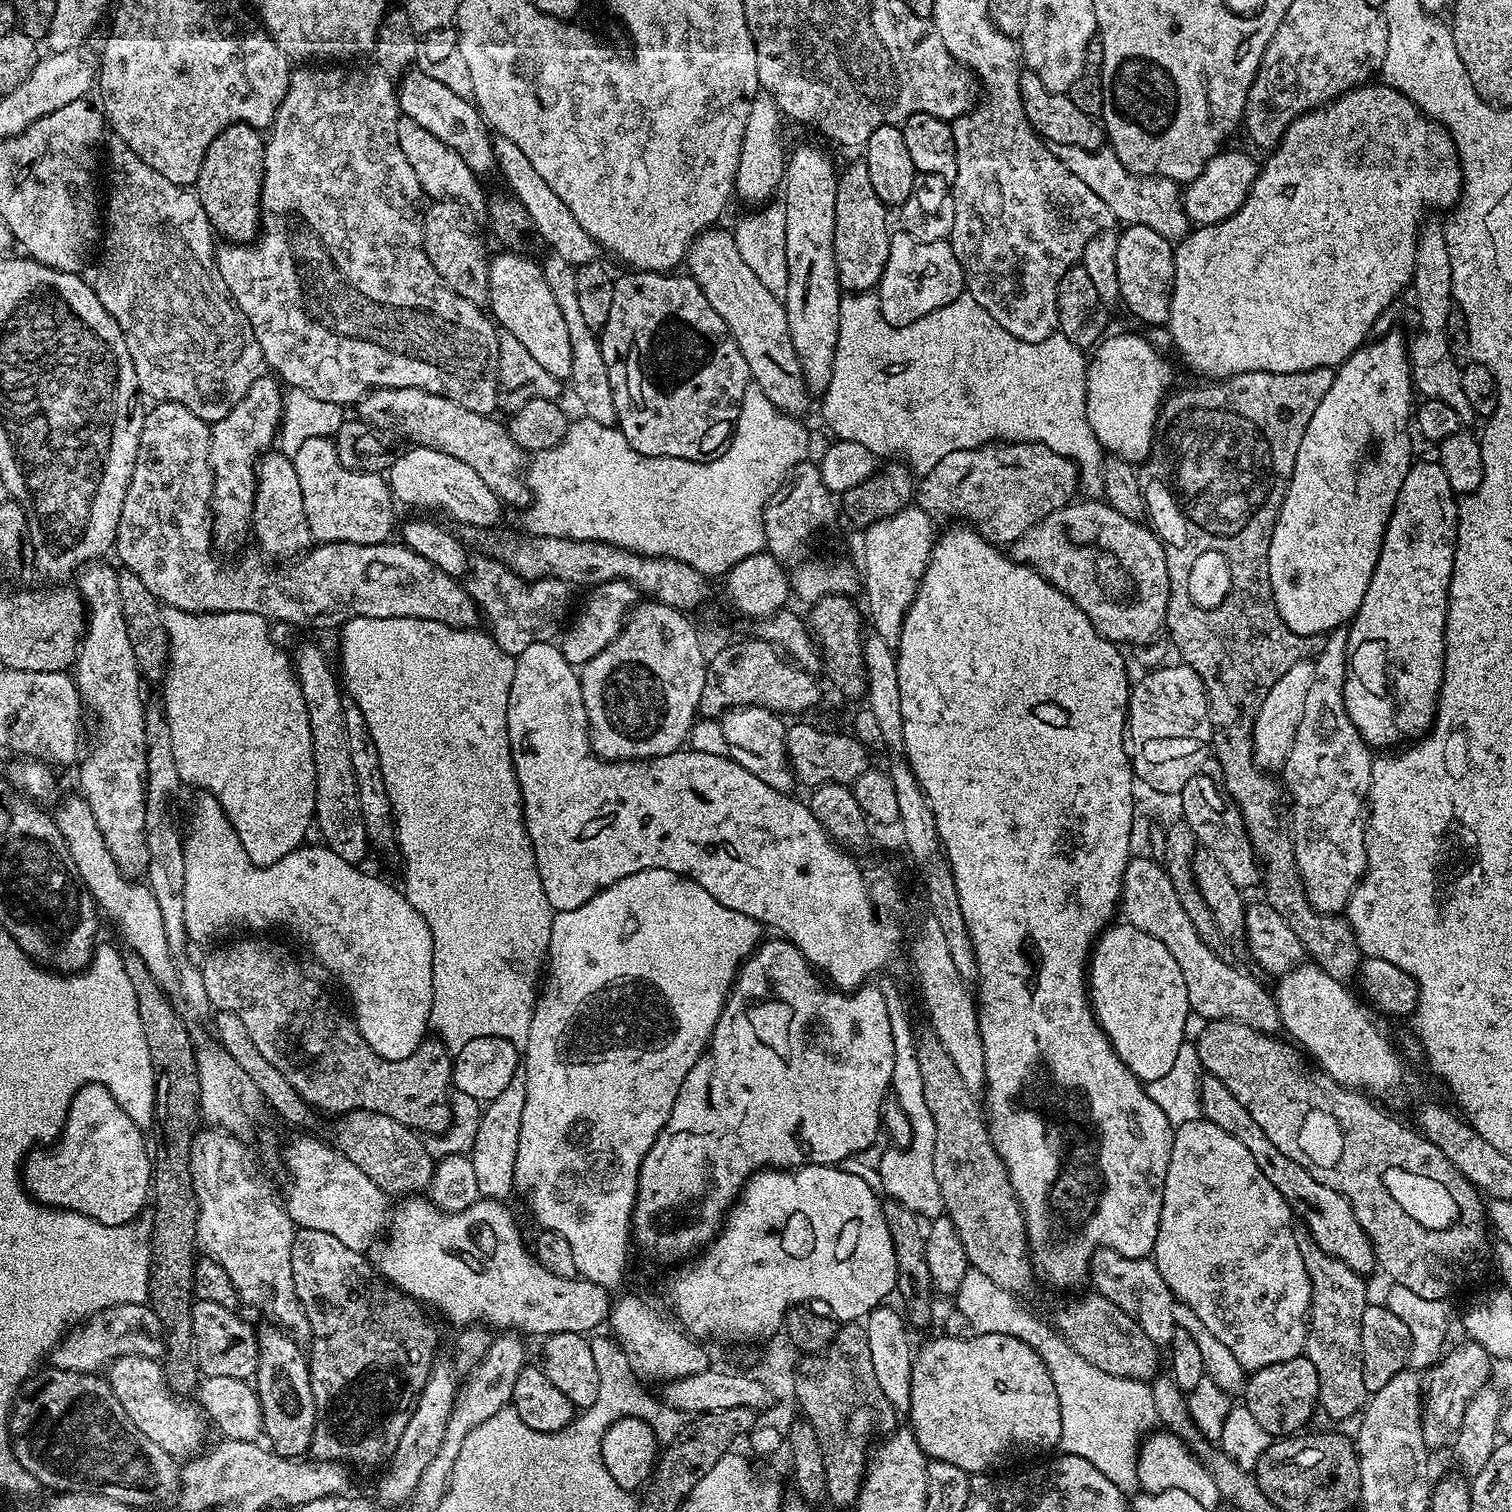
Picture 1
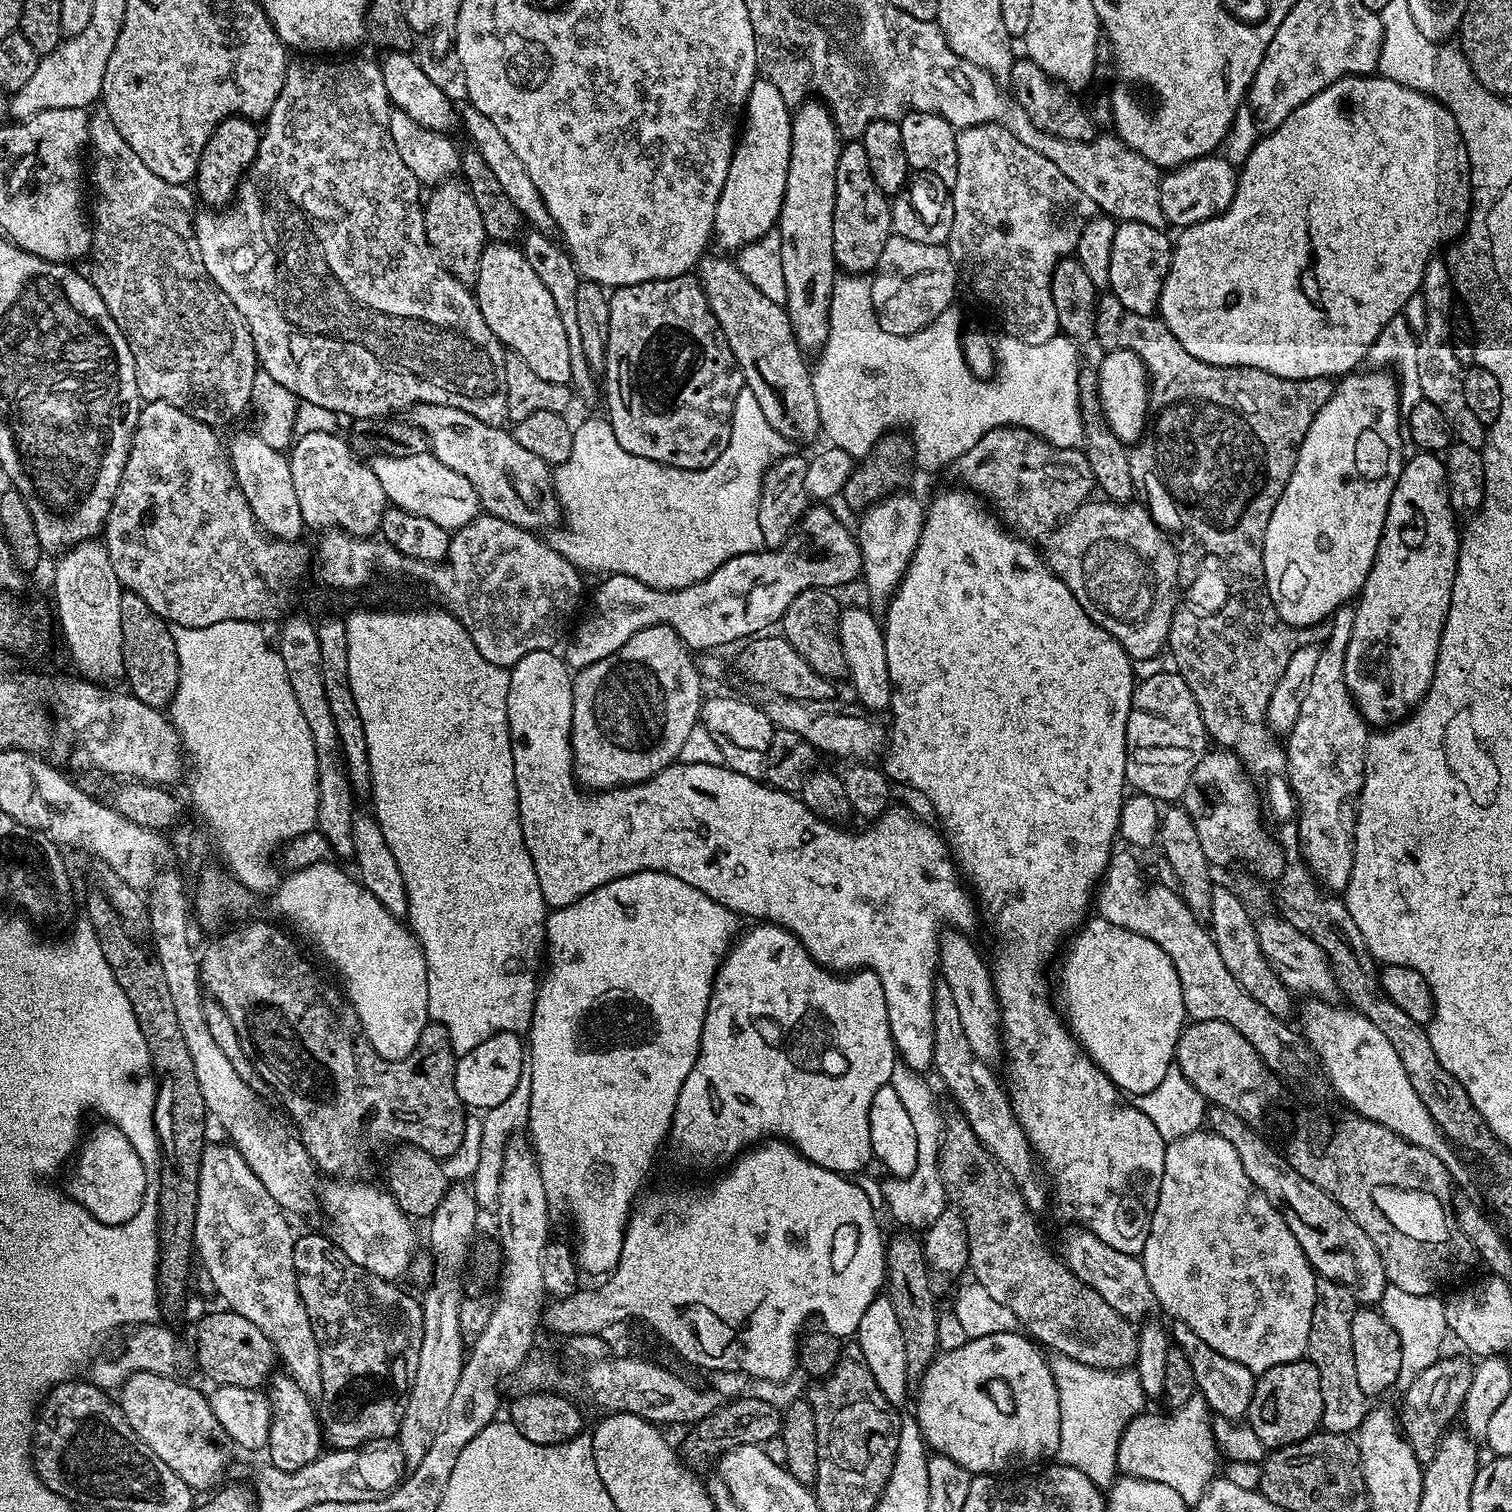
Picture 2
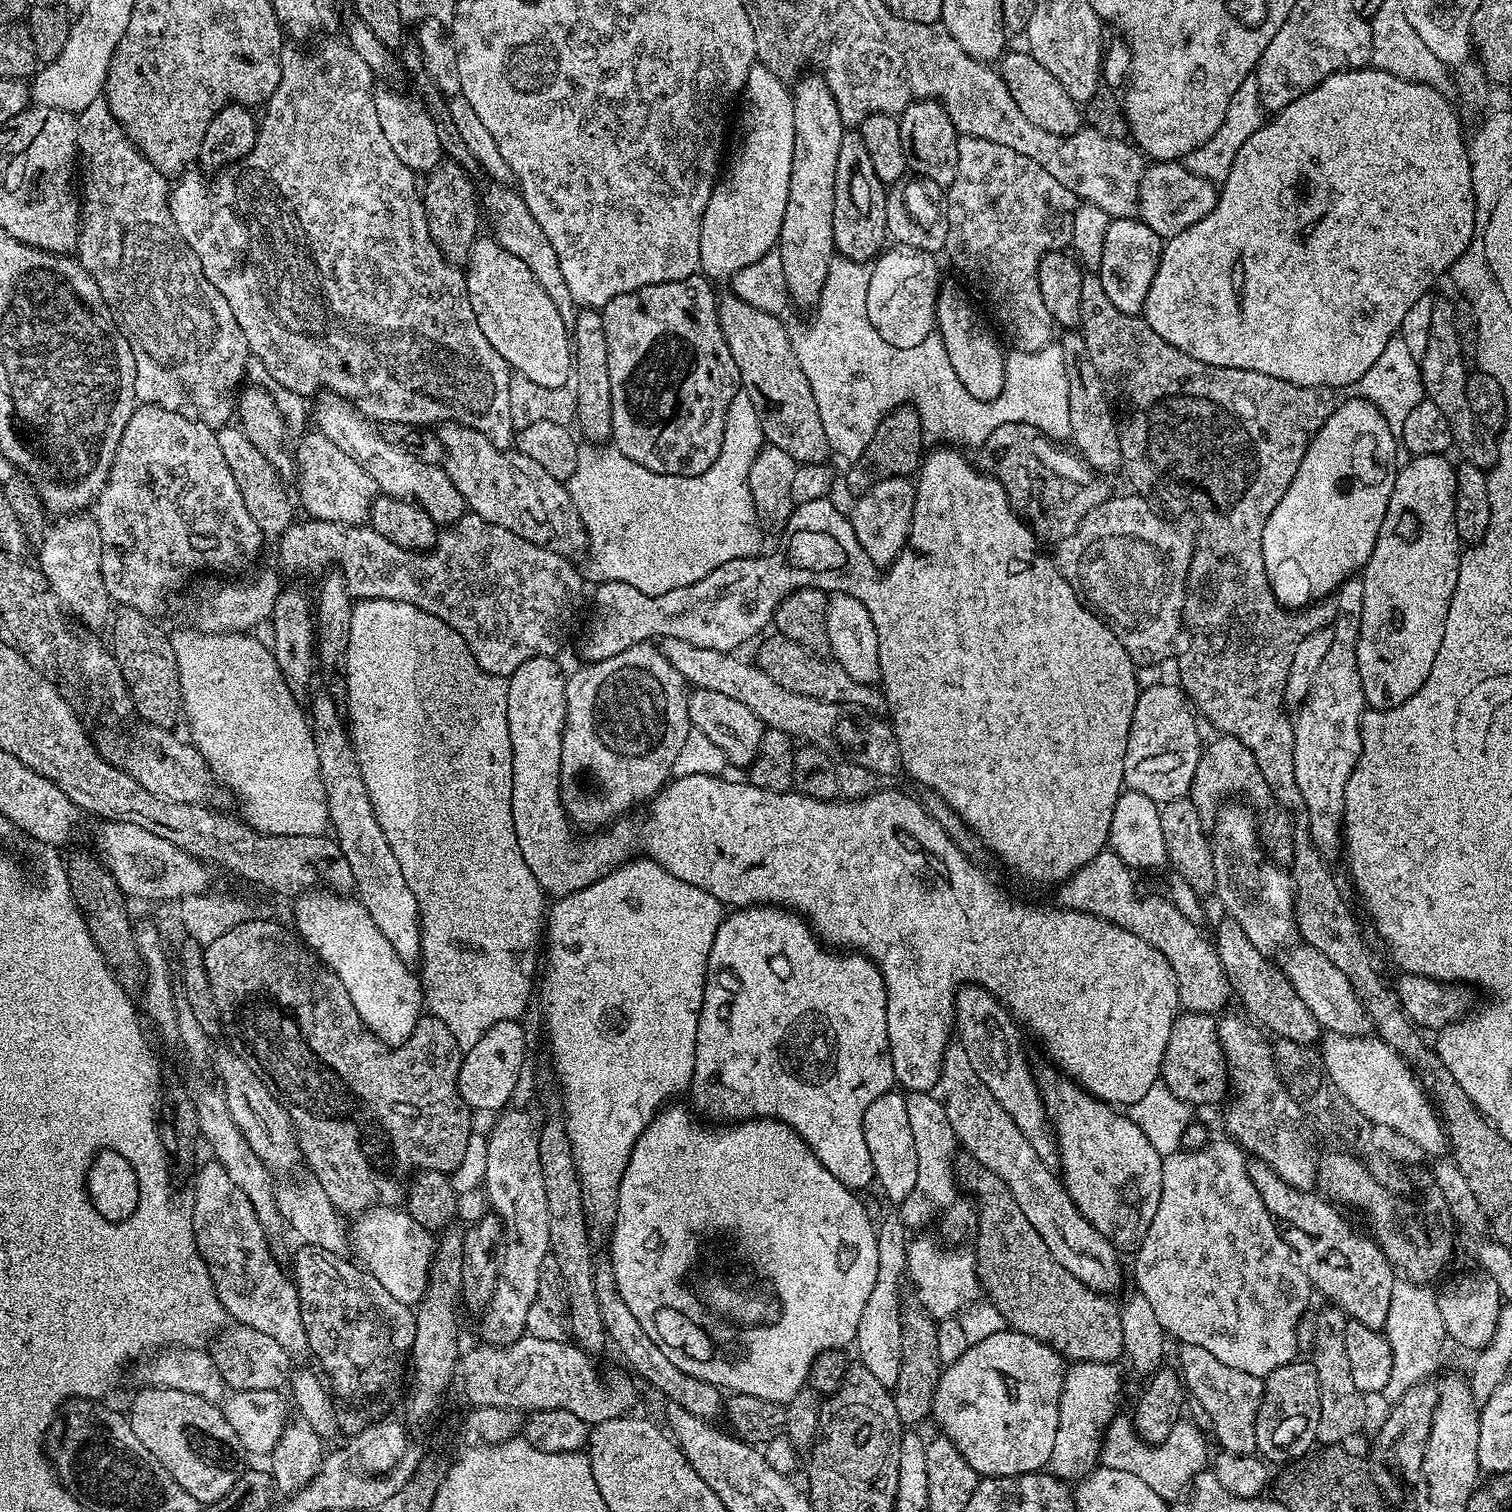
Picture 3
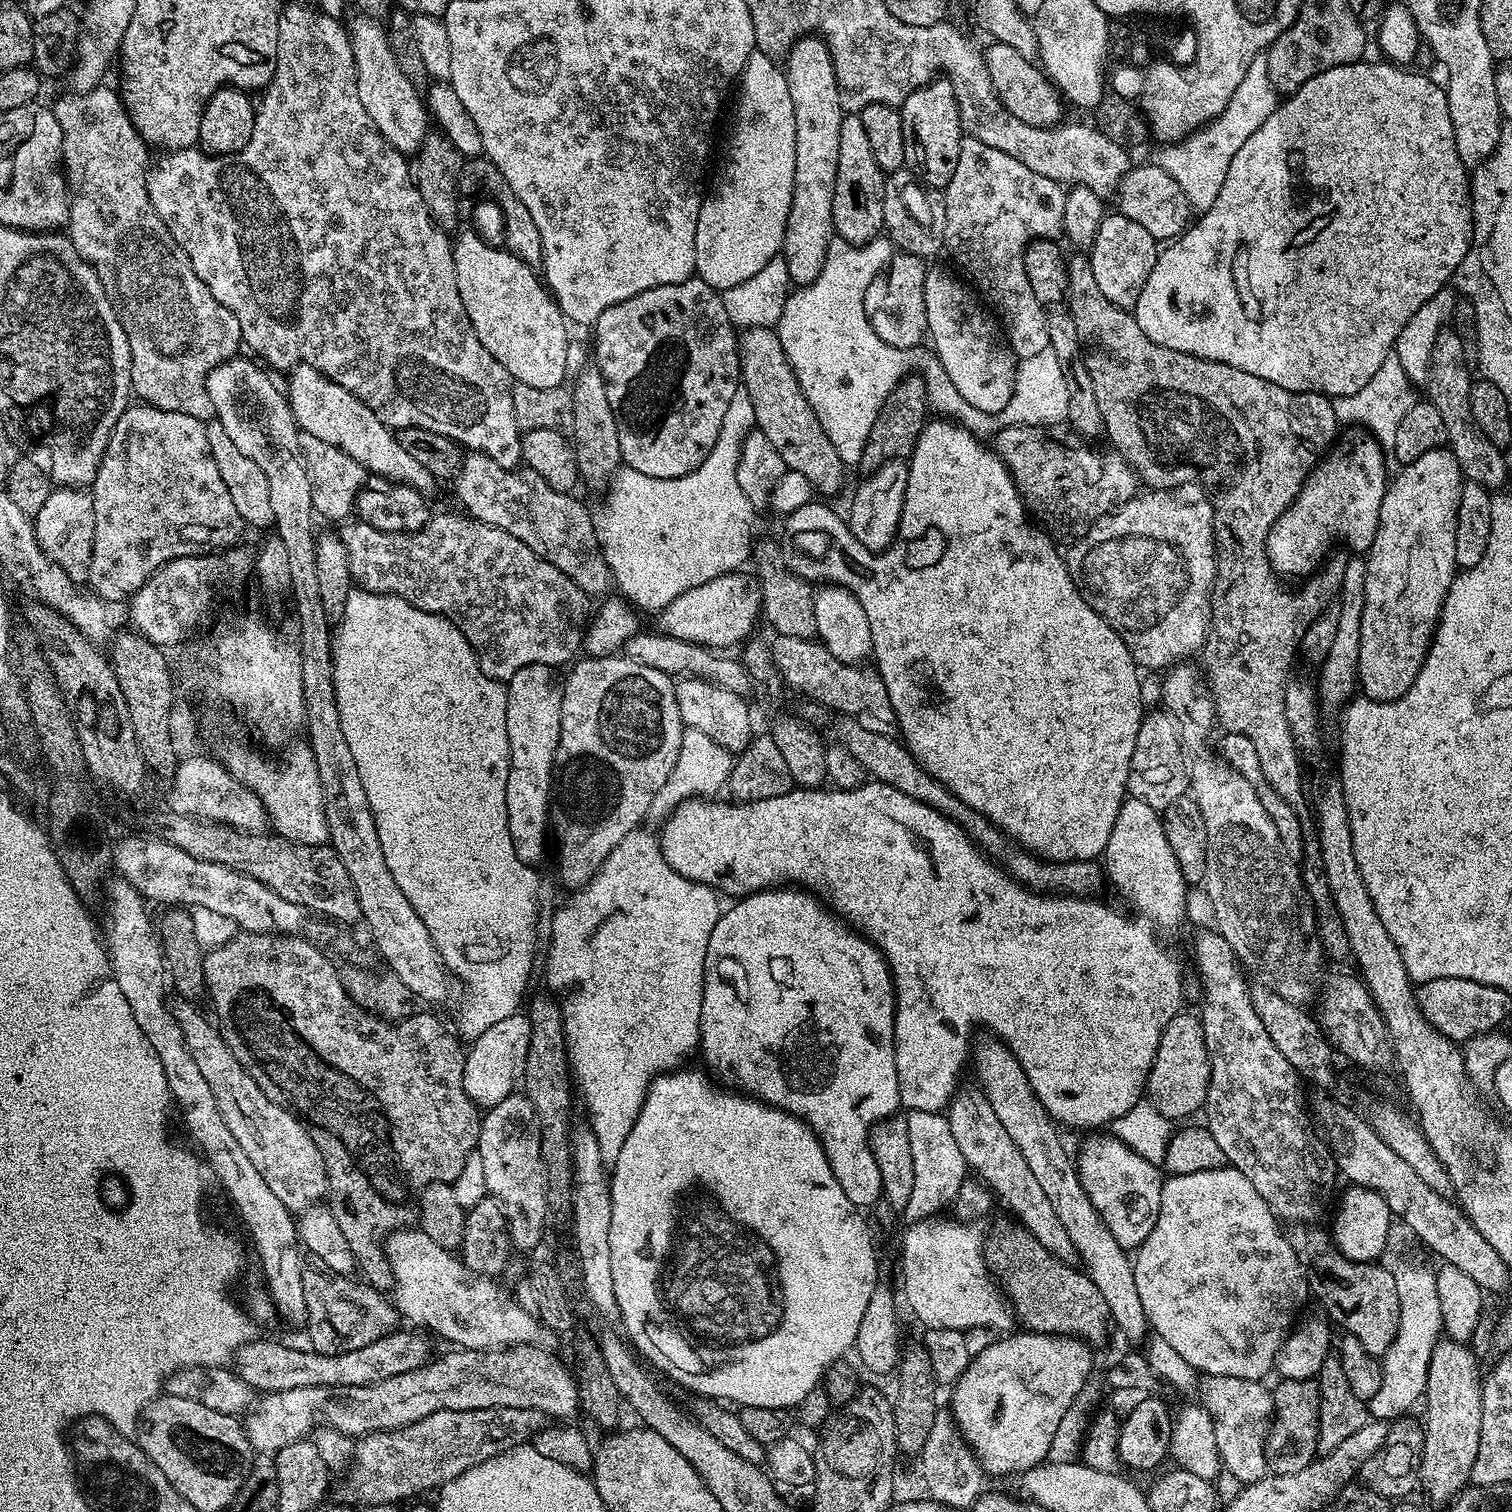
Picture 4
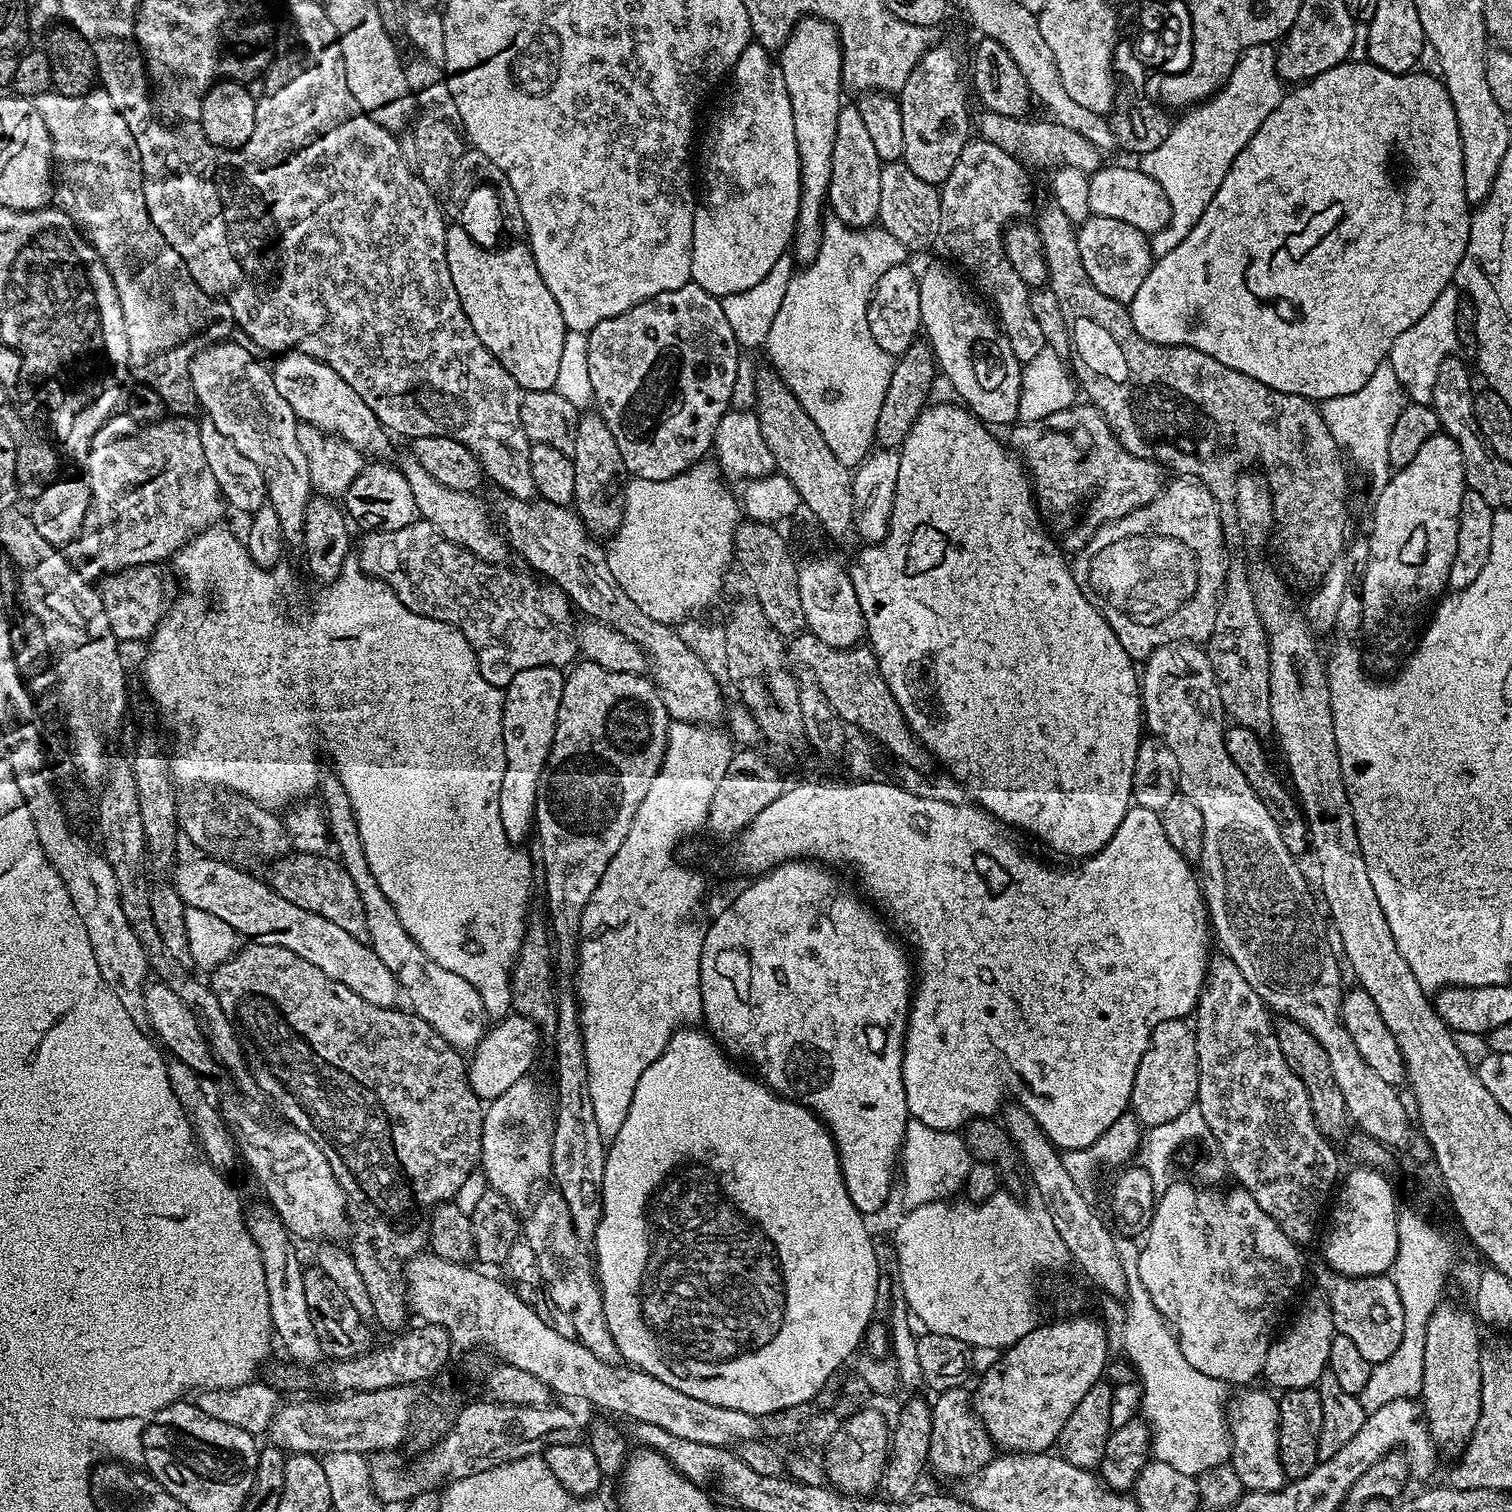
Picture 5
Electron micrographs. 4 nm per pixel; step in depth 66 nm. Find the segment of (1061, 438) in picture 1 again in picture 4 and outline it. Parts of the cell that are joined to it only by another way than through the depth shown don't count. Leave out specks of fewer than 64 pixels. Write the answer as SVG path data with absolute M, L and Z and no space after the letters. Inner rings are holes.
M834 238L826 250L826 262L822 266L822 274L818 274L814 282L789 291L786 310L782 310L782 318L774 329L814 414L818 414L818 422L822 422L822 430L826 430L830 442L834 442L834 450L838 450L838 458L842 458L846 466L859 465L862 450L866 446L866 438L870 438L870 426L874 426L874 418L878 418L878 410L882 410L882 402L886 402L890 390L894 390L894 386L898 386L898 382L913 370L918 370L919 375L924 378L924 385L928 388L929 409L941 417L951 418L961 428L975 432L981 438L991 437L997 425L1006 426L1011 422L1067 421L1066 383L1063 374L1059 372L1056 357L1053 360L1032 358L1032 368L1023 368L1017 363L1010 402L1001 412L993 415L991 412L983 412L970 406L970 402L966 402L966 398L958 394L954 382L950 382L950 374L946 374L942 362L931 351L895 348L882 342L882 338L878 338L878 334L872 329L870 312L866 304L864 308L864 299L867 298L868 287L875 282L876 275L878 280L881 273L892 263L893 255L894 245L887 238L877 238L868 244L851 244Z

